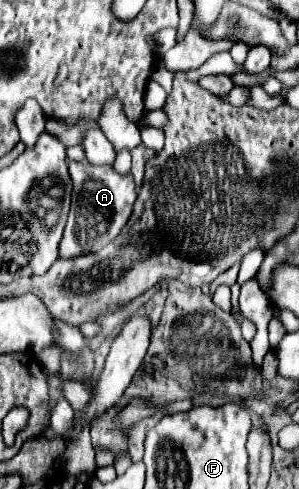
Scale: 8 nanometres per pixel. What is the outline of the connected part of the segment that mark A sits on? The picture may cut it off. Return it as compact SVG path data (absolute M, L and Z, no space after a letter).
M88 160L70 162L68 166L74 190L68 224L60 242L60 258L74 258L102 250L120 234L122 226L132 214L132 204L136 200L136 186L132 174L118 174L112 166L94 166L88 164Z

